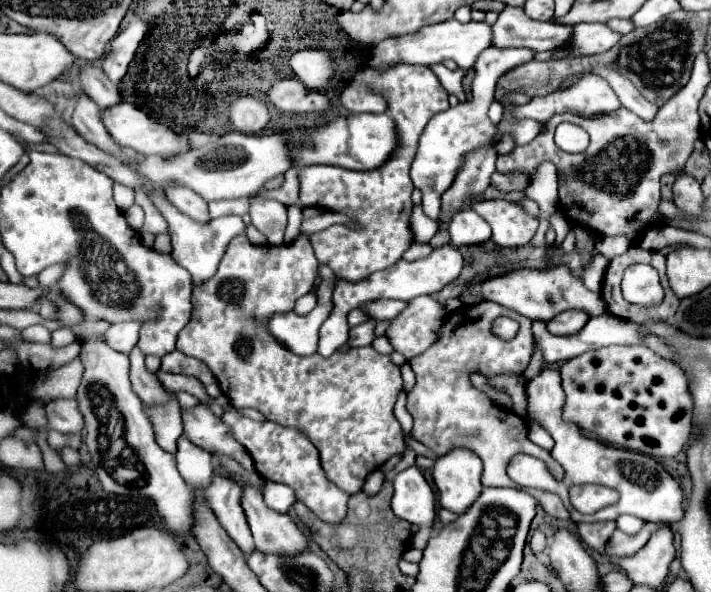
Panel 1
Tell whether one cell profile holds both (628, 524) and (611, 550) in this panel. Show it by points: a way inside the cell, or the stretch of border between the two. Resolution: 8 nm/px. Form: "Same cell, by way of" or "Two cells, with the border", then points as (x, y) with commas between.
Two cells, with the border (615, 529), (621, 530), (622, 532), (624, 532), (624, 534), (627, 534), (628, 536), (635, 536), (647, 523)

